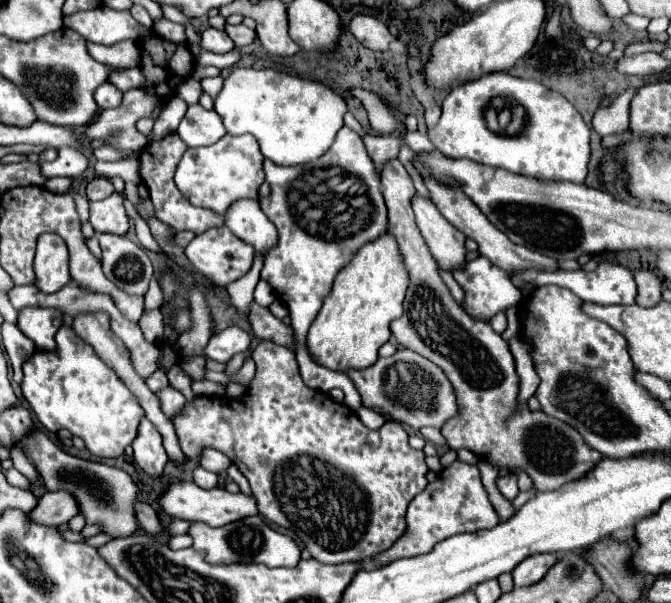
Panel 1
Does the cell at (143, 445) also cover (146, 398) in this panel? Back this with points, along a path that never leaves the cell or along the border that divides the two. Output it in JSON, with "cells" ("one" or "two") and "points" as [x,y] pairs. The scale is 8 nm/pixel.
{"cells":"two","points":[[145,416],[156,426],[156,429],[158,429],[158,431],[162,434],[163,446],[166,450],[166,453],[168,454],[169,460]]}

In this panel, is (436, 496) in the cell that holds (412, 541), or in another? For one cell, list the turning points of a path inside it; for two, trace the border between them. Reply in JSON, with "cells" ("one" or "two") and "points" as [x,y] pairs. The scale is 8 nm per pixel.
{"cells":"one","points":[[436,506]]}

